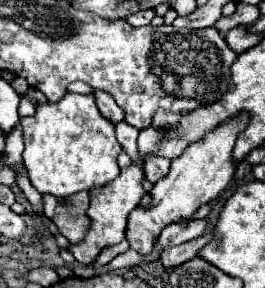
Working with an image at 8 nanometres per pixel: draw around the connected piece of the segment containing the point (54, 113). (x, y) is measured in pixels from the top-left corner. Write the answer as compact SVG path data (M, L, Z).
M66 93L58 103L38 103L36 113L32 117L24 117L20 125L24 131L24 145L26 145L22 153L24 165L30 175L30 183L38 193L50 193L58 199L64 199L78 191L90 191L94 187L102 187L120 175L116 157L122 147L116 141L114 125L110 125L110 121L106 121L98 111L94 95Z

